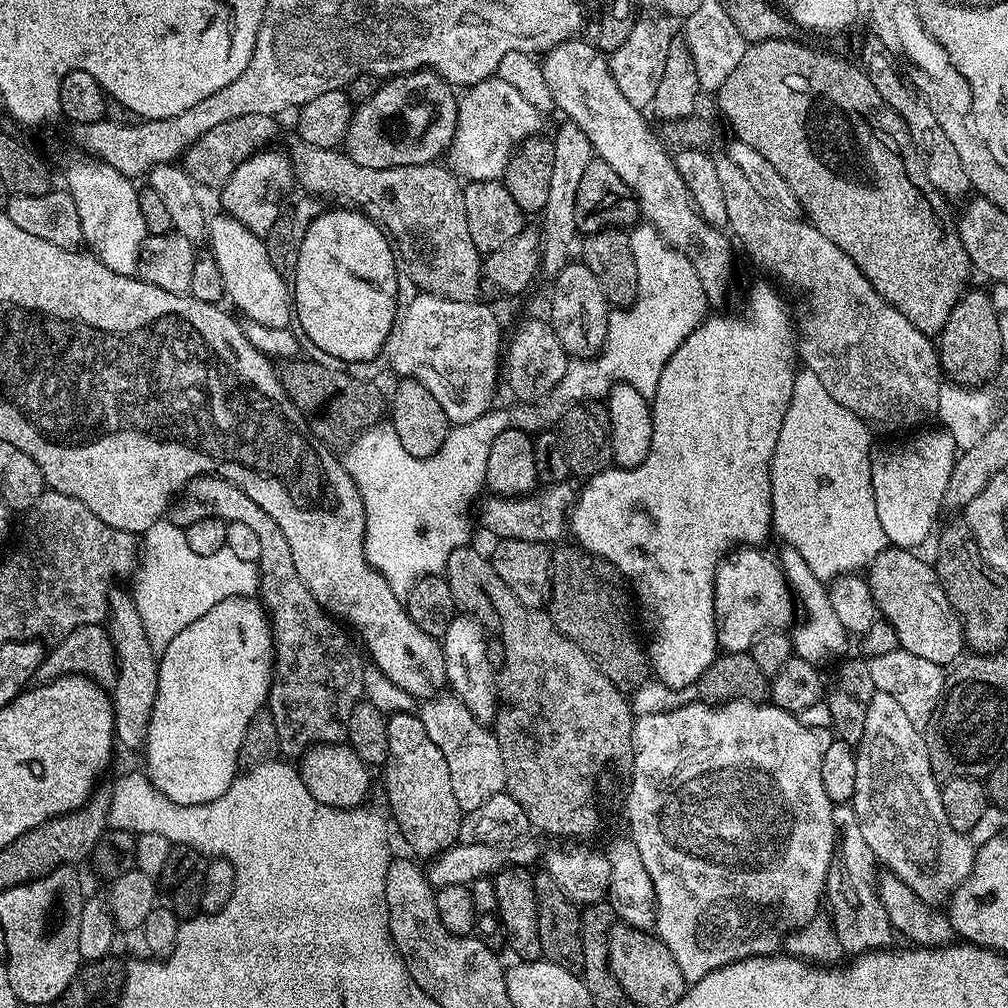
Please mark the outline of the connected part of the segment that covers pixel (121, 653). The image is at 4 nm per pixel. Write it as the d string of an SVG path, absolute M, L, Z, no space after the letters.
M111 591L108 596L108 619L106 627L112 645L116 651L116 680L110 685L112 709L114 710L114 730L116 731L116 744L124 748L143 749L144 740L148 737L148 723L154 708L154 698L158 694L158 654L150 646L150 638L146 638L146 630L142 626L142 618L138 614L138 606L127 591Z

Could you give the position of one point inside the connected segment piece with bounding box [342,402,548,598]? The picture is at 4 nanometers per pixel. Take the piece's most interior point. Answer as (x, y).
(416, 509)

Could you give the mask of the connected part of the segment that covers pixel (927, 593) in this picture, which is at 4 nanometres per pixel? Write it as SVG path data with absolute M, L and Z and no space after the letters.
M889 546L873 558L866 569L866 579L870 594L874 594L876 611L894 626L903 651L941 666L955 665L966 648L964 624L954 606L950 606L950 598L942 590L935 567L916 555L920 554Z

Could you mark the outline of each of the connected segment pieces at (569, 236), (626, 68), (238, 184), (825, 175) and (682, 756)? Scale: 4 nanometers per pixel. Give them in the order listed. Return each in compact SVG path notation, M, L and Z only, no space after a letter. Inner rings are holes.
M564 122L554 135L554 174L550 174L550 195L546 198L546 206L542 213L542 251L540 263L543 271L549 274L561 272L570 262L568 256L572 252L572 243L578 239L576 230L576 203L578 202L578 186L582 182L582 173L594 159L592 143L576 124Z
M644 14L637 19L630 30L630 38L610 54L608 68L612 71L618 90L622 90L626 102L644 110L651 105L654 94L658 94L658 82L662 82L662 70L666 70L666 53L674 39L672 32L673 17L663 14ZM648 15L648 16L644 16Z
M261 150L252 153L249 160L244 160L242 166L238 166L234 174L230 174L230 178L218 192L220 204L224 207L221 209L238 222L242 222L246 230L250 230L255 236L261 238L282 215L280 199L294 188L292 161L283 151L280 152Z
M796 38L786 40L757 40L749 43L742 54L742 62L730 73L730 78L722 82L720 91L715 93L714 100L720 107L726 123L732 127L737 141L754 147L771 165L778 170L786 186L800 203L800 211L806 217L807 223L814 225L818 234L830 238L838 250L847 254L862 270L862 274L874 286L874 290L890 306L894 306L918 330L922 330L929 338L935 337L946 326L950 318L950 310L957 304L966 291L964 283L968 280L970 265L968 255L962 246L962 238L957 225L948 217L944 209L945 197L926 178L924 167L912 149L910 134L902 122L902 118L886 102L882 102L882 94L870 86L870 78L860 69L859 63L843 60L832 52L823 52L820 48L811 48L808 44L799 44Z
M729 700L719 706L697 702L666 713L646 713L635 717L632 725L632 775L628 777L622 796L624 816L628 819L627 835L638 850L638 858L642 858L642 866L646 874L650 874L654 886L655 935L659 936L666 950L674 954L674 962L678 962L678 970L682 970L685 981L701 980L722 966L751 956L779 953L788 933L806 926L806 922L821 911L826 896L824 883L838 852L838 830L832 817L834 805L822 786L822 758L833 738L829 729L802 726L799 715L751 700Z

